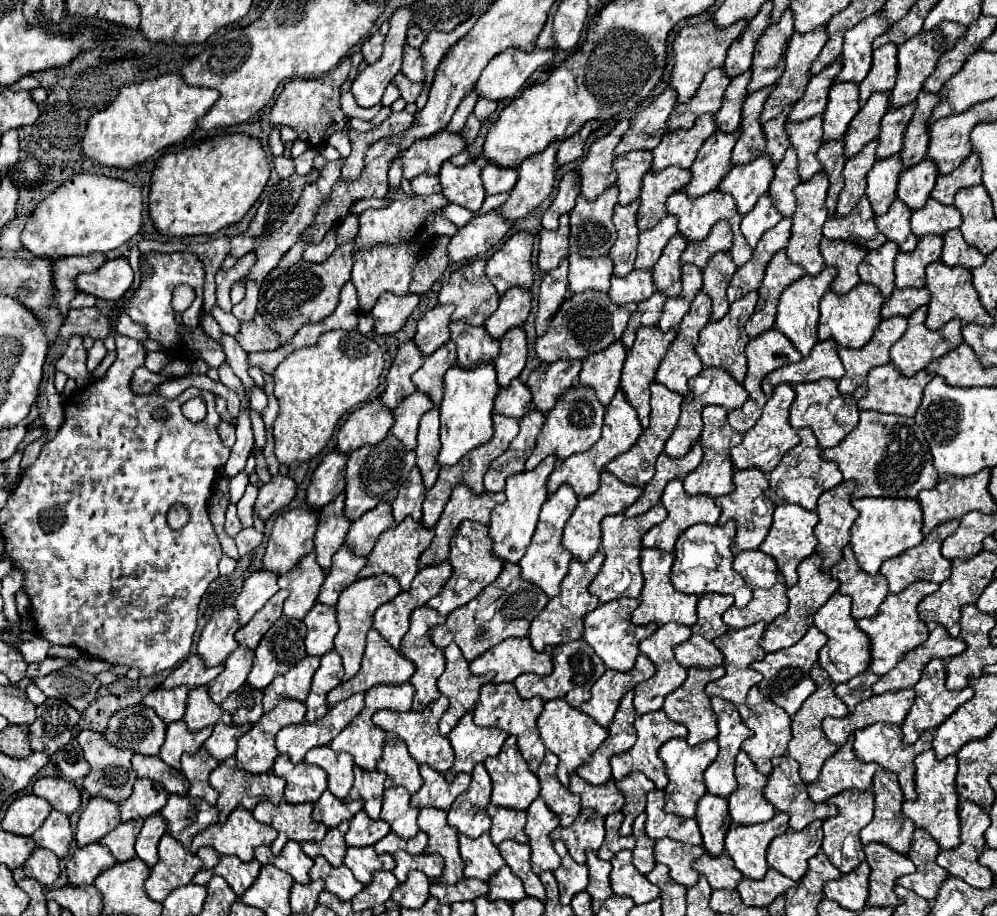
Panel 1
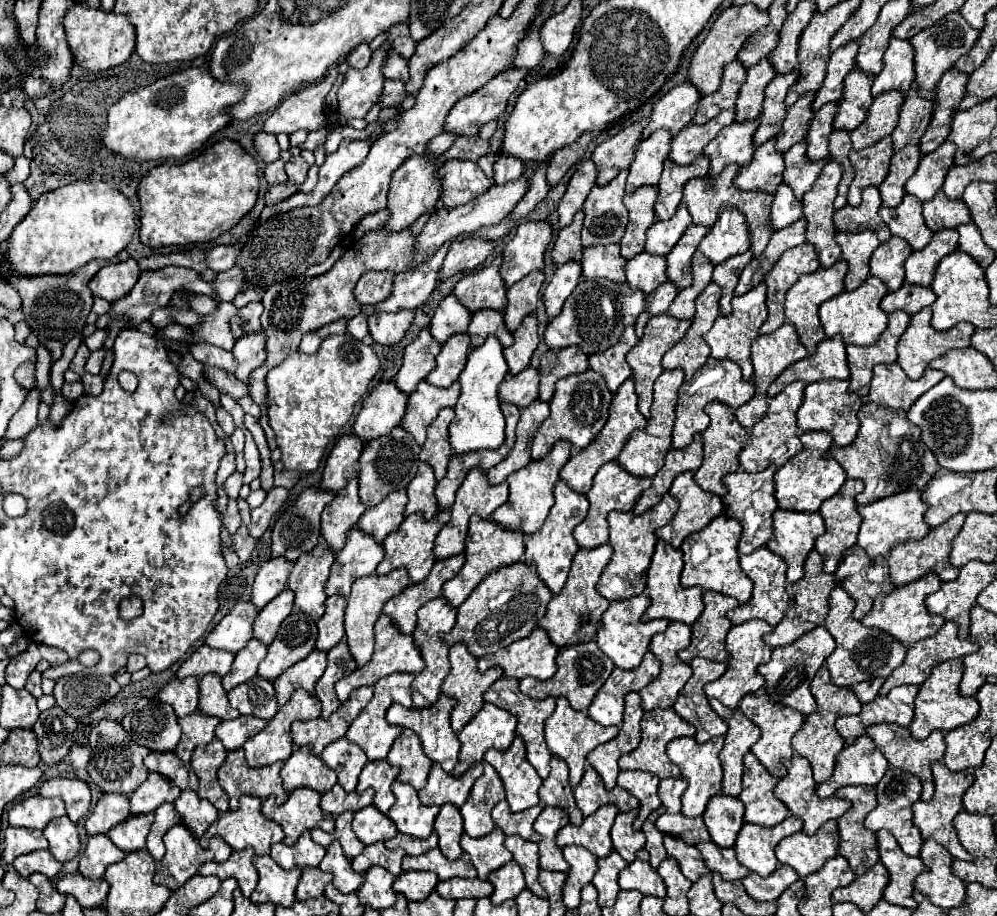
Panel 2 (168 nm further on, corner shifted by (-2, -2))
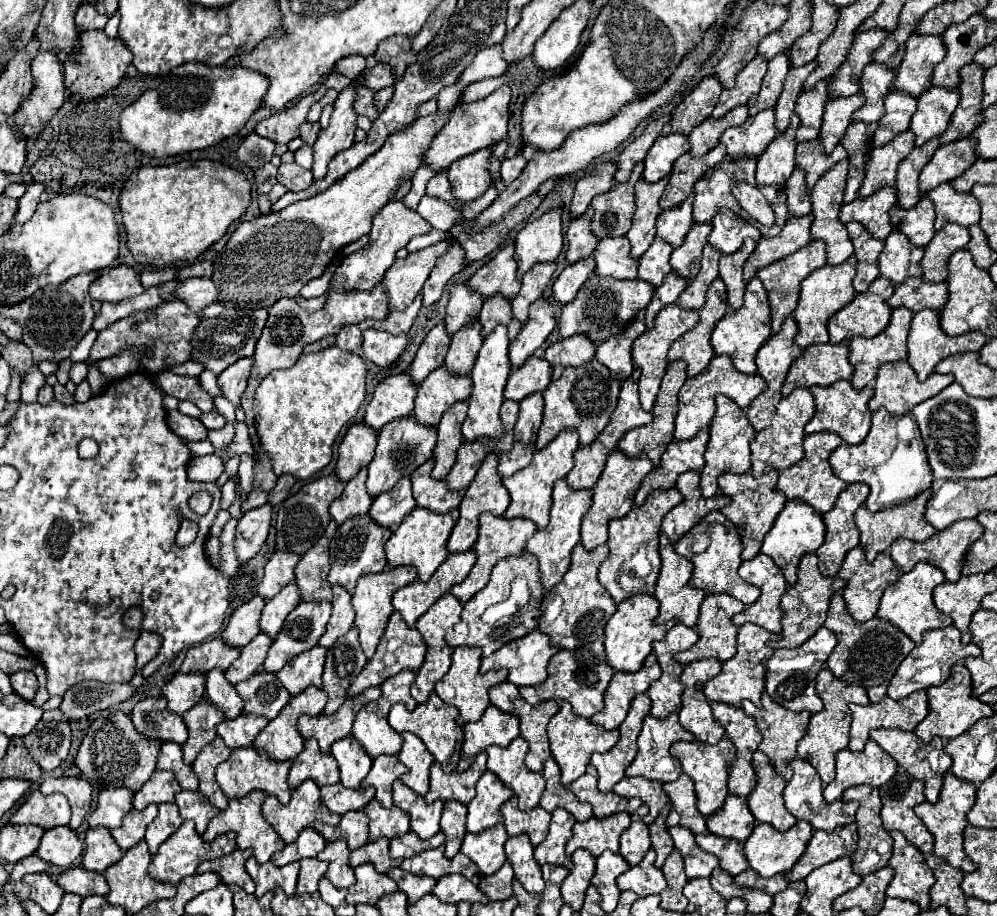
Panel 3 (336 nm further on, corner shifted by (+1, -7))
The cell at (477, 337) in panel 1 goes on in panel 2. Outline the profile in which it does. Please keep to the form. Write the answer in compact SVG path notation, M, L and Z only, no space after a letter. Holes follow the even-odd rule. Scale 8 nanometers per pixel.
M483 309L483 311L475 313L469 323L467 335L471 339L471 349L477 349L489 335L499 337L499 343L503 347L509 347L513 343L513 335L505 329L501 313L493 311L493 309Z

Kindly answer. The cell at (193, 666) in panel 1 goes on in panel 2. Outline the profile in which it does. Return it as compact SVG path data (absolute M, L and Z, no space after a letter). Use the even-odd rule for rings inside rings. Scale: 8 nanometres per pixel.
M201 645L191 657L187 657L181 663L181 667L177 671L177 679L185 679L189 675L201 679L207 673L223 677L225 673L229 673L231 665L233 665L233 653L215 651L215 649L207 647L207 645Z

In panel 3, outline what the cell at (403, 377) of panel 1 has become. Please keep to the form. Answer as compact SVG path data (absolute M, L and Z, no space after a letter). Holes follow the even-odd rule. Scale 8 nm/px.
M442 322L426 334L424 342L416 352L416 358L410 366L410 376L414 384L420 384L432 370L440 366L440 362L444 362L448 346L450 346L450 334L446 332L446 326Z

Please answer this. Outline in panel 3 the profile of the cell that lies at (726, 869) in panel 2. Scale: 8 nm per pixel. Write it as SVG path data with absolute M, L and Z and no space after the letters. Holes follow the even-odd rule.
M698 834L696 844L702 850L718 856L720 858L720 868L726 870L732 876L736 876L736 874L740 874L748 868L748 862L744 858L744 844L742 842L732 842L728 838L720 838L720 836L714 836L714 834Z

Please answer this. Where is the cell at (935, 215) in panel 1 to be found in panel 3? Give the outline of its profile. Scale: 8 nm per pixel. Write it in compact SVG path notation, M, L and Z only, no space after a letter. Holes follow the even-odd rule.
M940 184L928 192L928 198L936 206L936 230L946 226L948 222L956 222L960 226L972 226L980 222L980 204L970 192L956 192L954 186Z

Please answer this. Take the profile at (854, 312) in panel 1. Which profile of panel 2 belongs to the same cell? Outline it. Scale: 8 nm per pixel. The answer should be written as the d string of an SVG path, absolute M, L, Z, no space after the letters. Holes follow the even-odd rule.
M867 277L867 281L861 287L857 287L855 291L849 291L849 293L845 291L845 293L839 293L837 297L827 299L819 307L819 317L823 323L825 335L827 337L841 335L845 343L853 343L853 345L863 345L863 347L873 345L881 337L887 325L887 313L881 311L879 307L885 293L887 293L887 287L883 285L879 277Z

